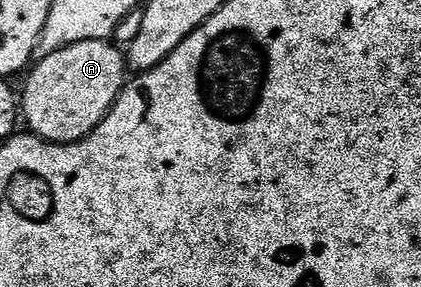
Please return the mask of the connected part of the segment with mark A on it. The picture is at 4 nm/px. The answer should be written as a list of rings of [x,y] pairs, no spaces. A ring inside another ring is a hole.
[[[109,39],[71,43],[40,58],[28,70],[27,76],[25,94],[23,91],[19,100],[24,124],[29,124],[26,125],[28,132],[45,141],[66,145],[83,140],[103,123],[126,83],[127,57]]]

